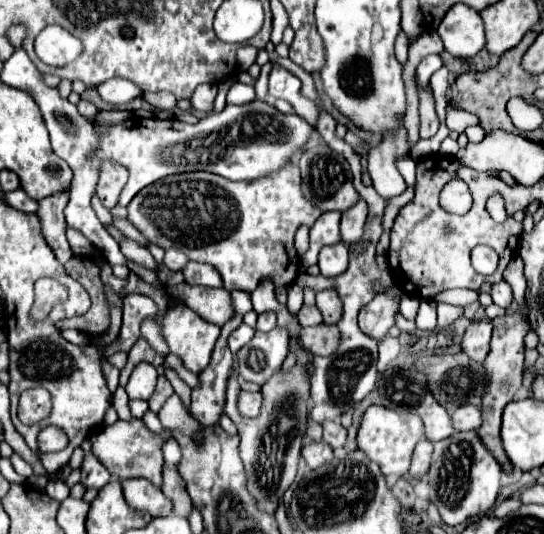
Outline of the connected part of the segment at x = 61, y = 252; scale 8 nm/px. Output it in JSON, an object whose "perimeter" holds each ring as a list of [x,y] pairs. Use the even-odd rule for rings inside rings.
{"perimeter":[[[62,192],[44,198],[38,202],[38,210],[36,210],[36,216],[42,224],[42,234],[62,264],[66,264],[72,258],[72,250],[66,240],[66,220],[62,214],[68,196],[70,196],[68,192]]]}

